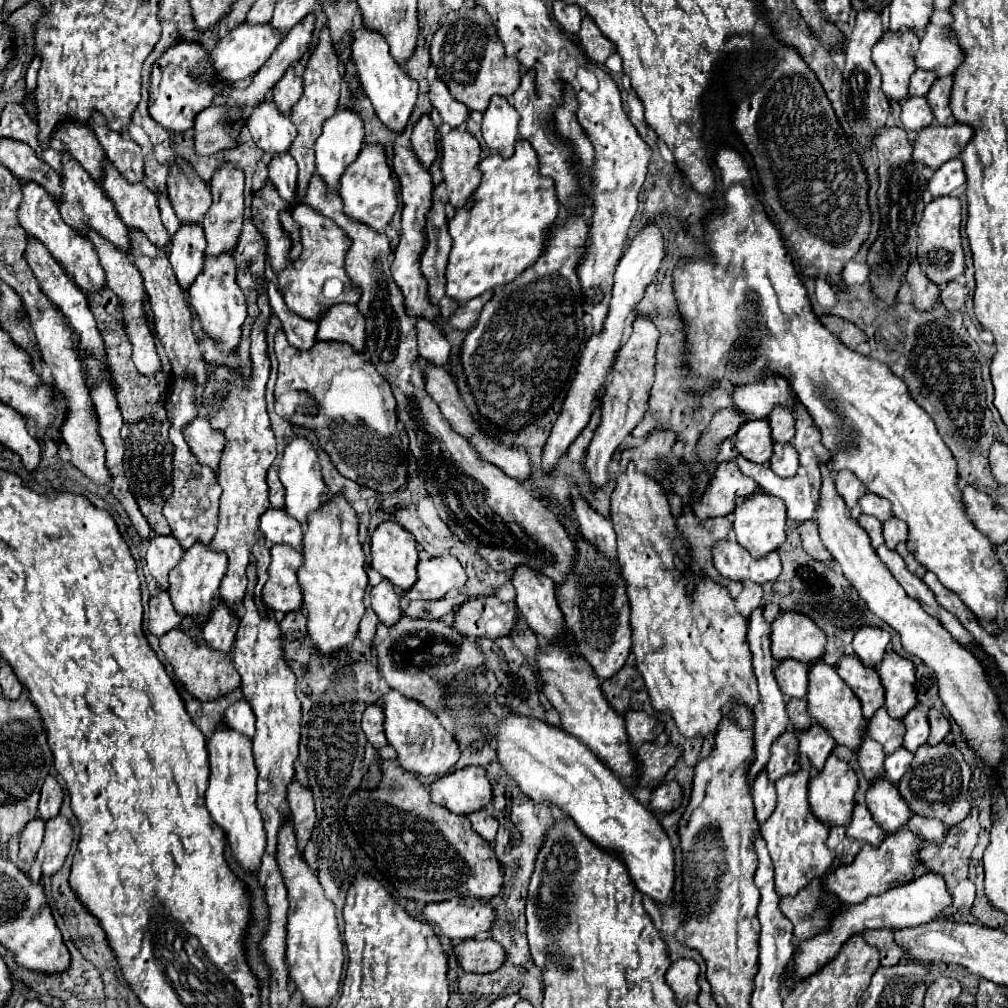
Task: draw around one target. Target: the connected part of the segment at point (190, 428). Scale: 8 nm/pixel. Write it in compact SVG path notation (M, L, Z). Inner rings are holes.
M196 417L190 425L184 427L184 439L190 445L190 451L196 455L196 459L210 467L212 471L220 469L220 457L224 451L224 433L218 429L212 429L210 421L206 417Z

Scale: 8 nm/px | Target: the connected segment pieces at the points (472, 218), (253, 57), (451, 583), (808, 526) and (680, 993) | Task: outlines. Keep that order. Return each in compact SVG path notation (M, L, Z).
M520 139L510 159L502 159L498 153L488 155L486 159L480 161L478 169L482 171L482 181L478 189L472 193L470 201L466 201L464 207L456 209L454 215L448 219L452 251L446 267L446 295L452 297L456 303L466 303L486 291L498 289L514 281L516 275L520 275L528 265L532 265L536 257L540 257L546 243L548 225L558 215L554 181L540 175L536 151L528 141Z
M238 25L236 29L228 31L210 51L208 61L216 71L216 79L226 83L226 85L234 85L240 79L246 79L248 75L256 73L264 61L272 55L272 51L276 49L276 45L280 43L280 35L270 27L270 25Z
M454 555L422 559L418 563L418 579L412 589L404 591L404 599L442 599L450 589L460 589L466 573Z
M814 519L800 523L800 525L798 525L798 531L800 531L800 539L802 539L804 549L806 549L812 557L816 557L816 559L820 559L820 561L830 561L830 559L832 559L830 553L828 553L826 547L824 547L820 535L818 535L818 523L816 523Z
M678 959L670 965L670 969L666 973L666 983L674 991L680 1007L696 1001L696 997L700 993L696 979L698 979L698 965L694 961Z

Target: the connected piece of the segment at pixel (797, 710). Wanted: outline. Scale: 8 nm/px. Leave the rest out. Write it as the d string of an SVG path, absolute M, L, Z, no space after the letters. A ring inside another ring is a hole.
M790 699L790 703L786 705L786 711L788 711L790 719L792 719L792 725L794 725L798 731L808 729L808 727L812 725L812 719L804 715L804 705L806 705L806 701L804 701L804 699ZM800 721L804 721L804 723L800 723Z

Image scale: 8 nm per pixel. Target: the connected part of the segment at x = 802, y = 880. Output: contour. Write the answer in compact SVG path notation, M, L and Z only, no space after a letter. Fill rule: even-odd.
M800 769L788 777L782 777L780 783L776 783L778 805L772 817L764 825L760 825L760 833L768 843L768 851L774 863L774 881L776 881L778 897L794 897L800 889L808 887L816 877L820 877L822 873L828 873L836 857L826 847L828 827L812 815L810 805L806 801L808 779L810 779L810 773L806 769Z

